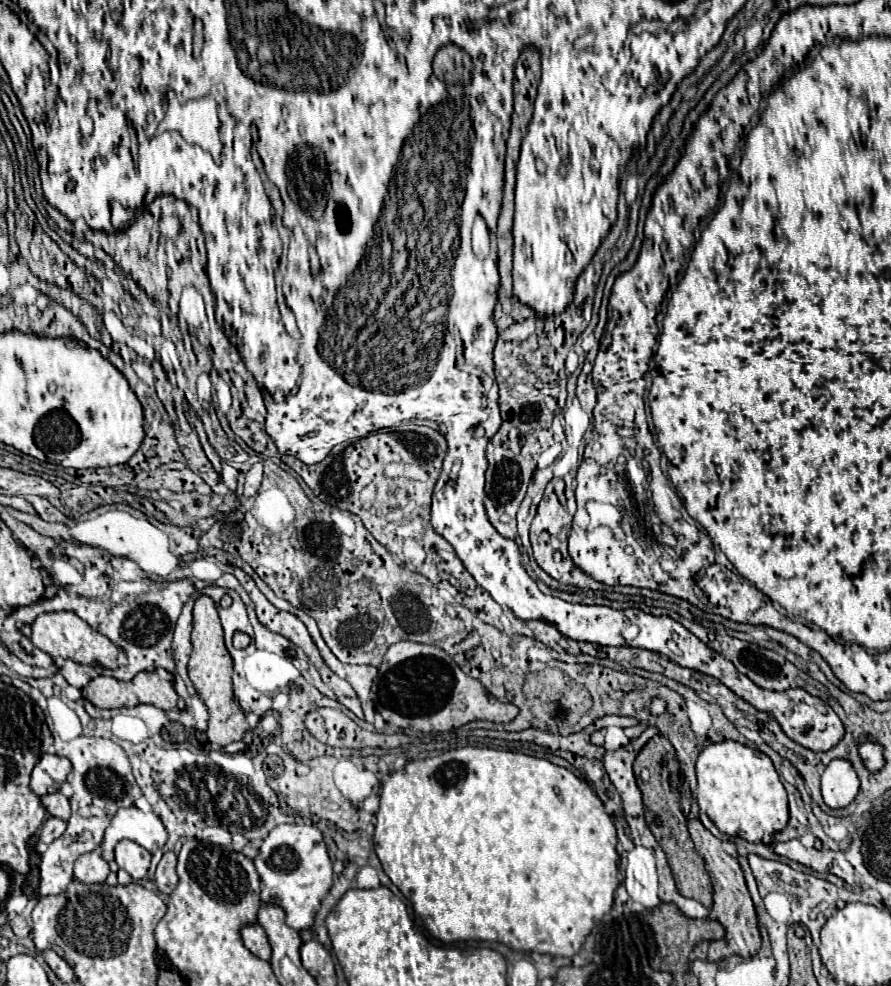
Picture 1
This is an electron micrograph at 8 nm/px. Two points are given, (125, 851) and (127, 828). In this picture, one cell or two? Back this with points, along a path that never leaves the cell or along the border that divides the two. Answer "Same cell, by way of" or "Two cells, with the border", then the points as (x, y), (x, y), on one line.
Two cells, with the border (115, 861), (116, 845), (123, 840), (138, 843), (138, 845), (147, 849), (151, 854)

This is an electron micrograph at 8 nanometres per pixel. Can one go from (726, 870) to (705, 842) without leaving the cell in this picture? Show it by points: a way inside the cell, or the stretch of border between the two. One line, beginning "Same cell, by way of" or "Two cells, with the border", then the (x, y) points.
Same cell, by way of (723, 866)

